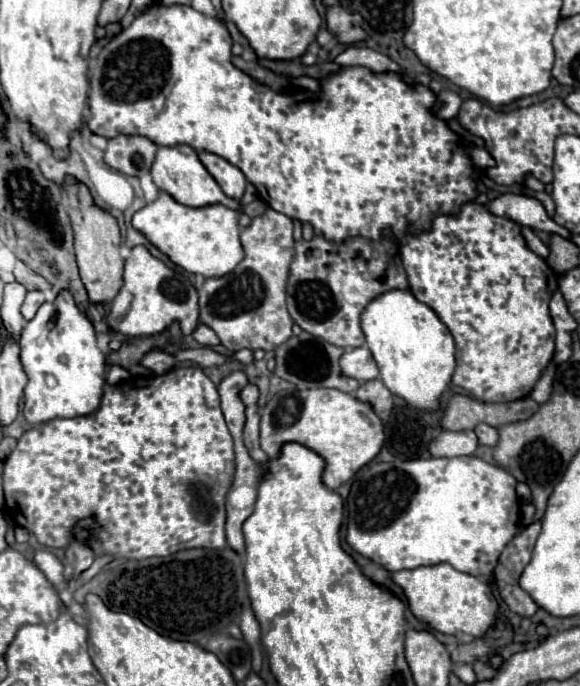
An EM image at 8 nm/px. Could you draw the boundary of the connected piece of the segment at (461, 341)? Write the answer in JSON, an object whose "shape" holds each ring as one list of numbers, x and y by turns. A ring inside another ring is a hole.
{"shape":[[472,202,462,206,460,216,436,216,430,232,406,236,402,242,400,256,410,290,416,300,436,312,456,342,456,370,452,384,464,388,472,398,482,402,508,402,528,396,554,356,554,324,548,302,558,286,558,278,548,264,526,246,520,224,494,216,484,204],[490,286,500,288,500,292,494,296]]}

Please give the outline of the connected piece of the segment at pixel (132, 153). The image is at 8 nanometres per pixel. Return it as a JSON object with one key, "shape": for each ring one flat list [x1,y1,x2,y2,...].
{"shape":[[120,134,108,140,104,162,126,176,142,176,150,172,154,154,156,154,156,144,150,142,148,138]]}

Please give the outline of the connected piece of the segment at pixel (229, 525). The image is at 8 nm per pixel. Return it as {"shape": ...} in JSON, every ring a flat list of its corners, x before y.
{"shape":[[226,510,226,540,228,546,236,552,244,552,244,536,242,536,242,522,250,516,250,510]]}

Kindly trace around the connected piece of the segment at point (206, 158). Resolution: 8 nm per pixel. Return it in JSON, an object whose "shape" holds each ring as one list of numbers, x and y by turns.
{"shape":[[198,152,200,162,204,164,204,168,214,176,214,180,218,182,218,186,224,190,226,196,240,200,246,188,246,178,244,174,232,166,230,162,226,162,224,158,210,154,210,152]]}

